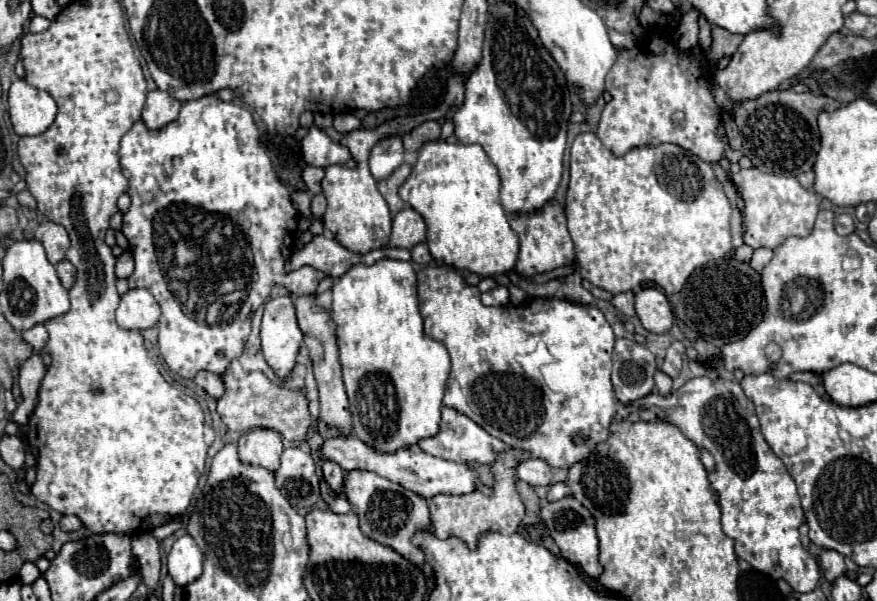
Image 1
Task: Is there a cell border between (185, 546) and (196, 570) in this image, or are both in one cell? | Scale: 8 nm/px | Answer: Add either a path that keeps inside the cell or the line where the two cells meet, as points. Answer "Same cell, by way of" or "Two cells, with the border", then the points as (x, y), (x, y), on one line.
Same cell, by way of (190, 558)

